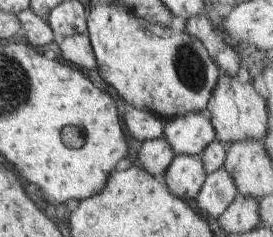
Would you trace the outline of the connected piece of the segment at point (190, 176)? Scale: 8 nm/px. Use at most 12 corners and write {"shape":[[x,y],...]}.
{"shape":[[175,155],[162,179],[175,197],[196,198],[200,156]]}

